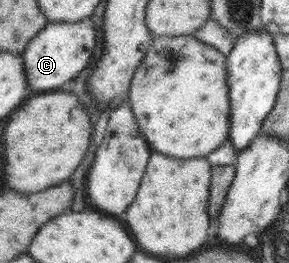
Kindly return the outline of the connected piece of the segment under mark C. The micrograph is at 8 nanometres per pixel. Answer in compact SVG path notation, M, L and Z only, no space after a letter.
M91 16L78 22L49 22L20 53L30 90L54 90L76 78L94 56L96 30Z

